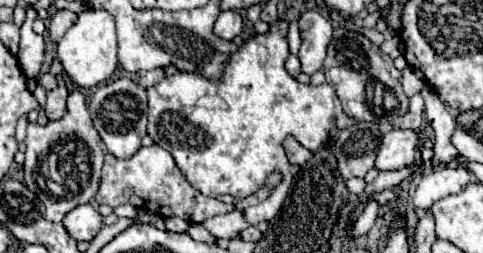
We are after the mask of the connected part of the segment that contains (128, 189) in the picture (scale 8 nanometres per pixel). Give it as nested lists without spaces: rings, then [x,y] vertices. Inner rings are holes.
[[[158,144],[142,146],[134,156],[130,158],[116,158],[112,154],[104,156],[104,168],[100,176],[100,186],[94,196],[96,204],[108,204],[112,208],[120,204],[132,204],[138,210],[150,210],[154,214],[160,214],[164,218],[178,216],[186,222],[204,222],[216,214],[226,214],[234,210],[232,204],[224,204],[220,200],[208,198],[200,194],[196,188],[192,188],[180,174],[174,158],[170,152],[160,148]]]

